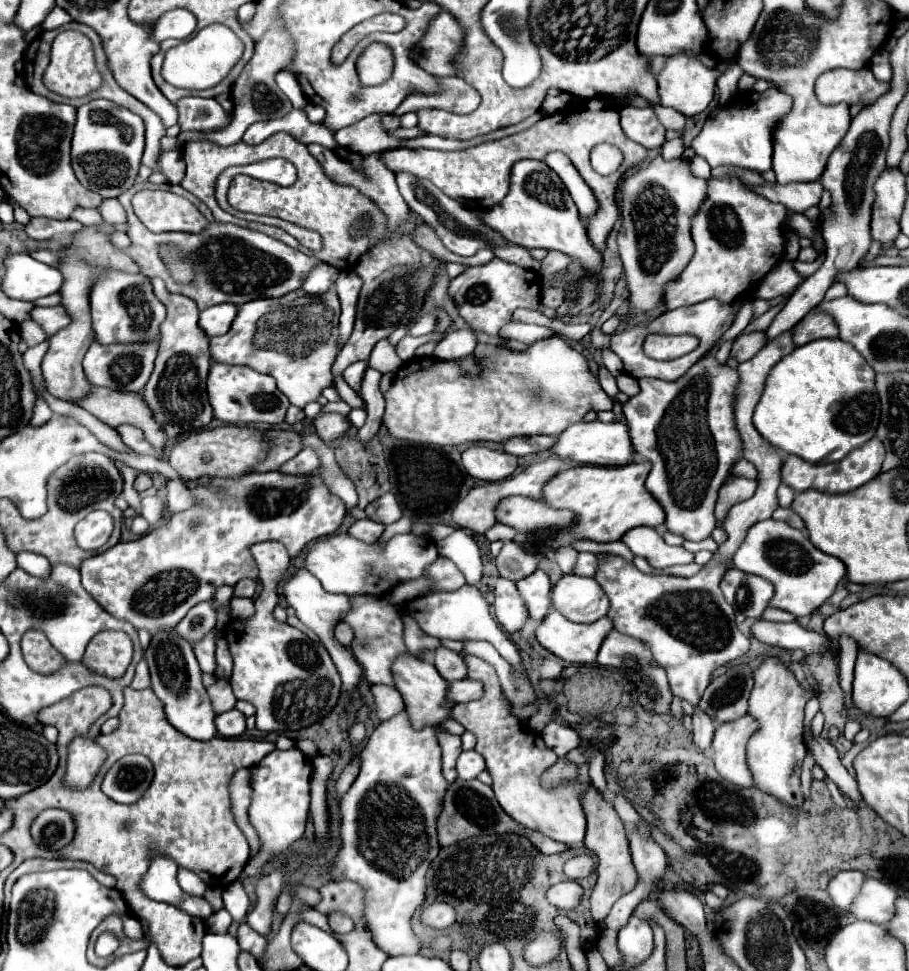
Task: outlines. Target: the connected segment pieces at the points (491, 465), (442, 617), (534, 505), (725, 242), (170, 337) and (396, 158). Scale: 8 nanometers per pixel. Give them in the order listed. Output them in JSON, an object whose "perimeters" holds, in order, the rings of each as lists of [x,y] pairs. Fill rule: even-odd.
{"perimeters":[[[[472,446],[462,452],[466,472],[476,480],[496,482],[512,476],[516,470],[516,456],[504,454],[502,450],[490,450],[484,446]]],[[[462,586],[456,592],[438,592],[438,594],[426,596],[426,598],[410,600],[406,614],[410,614],[428,636],[452,638],[452,640],[474,638],[474,640],[490,642],[500,652],[500,656],[512,666],[514,674],[524,674],[522,658],[520,658],[516,646],[506,638],[506,634],[502,634],[498,624],[492,620],[490,612],[488,612],[488,604],[486,604],[486,600],[482,598],[482,594],[478,592],[476,586]]],[[[514,496],[498,502],[496,518],[518,532],[530,532],[538,528],[562,528],[570,526],[574,514],[570,510],[556,510],[542,500]]],[[[708,180],[708,198],[700,206],[698,214],[692,220],[692,240],[696,244],[696,252],[690,264],[680,274],[678,282],[666,286],[666,310],[676,310],[682,306],[692,306],[710,298],[732,304],[738,296],[750,292],[766,278],[766,274],[784,258],[784,228],[786,206],[770,202],[750,190],[744,188],[740,180]]],[[[152,278],[150,282],[154,286],[156,298],[172,314],[172,322],[164,322],[160,326],[160,348],[158,348],[156,368],[142,390],[142,398],[146,406],[154,410],[154,420],[162,426],[162,430],[166,430],[168,444],[172,444],[186,434],[206,428],[214,418],[206,394],[206,376],[210,368],[208,336],[198,326],[200,310],[194,304],[194,300],[182,294],[170,294],[160,278]]],[[[582,108],[578,112],[574,112],[574,110],[572,112],[558,112],[558,114],[542,118],[540,122],[536,122],[536,126],[532,126],[524,132],[518,132],[518,134],[502,138],[502,140],[488,141],[486,145],[482,143],[475,147],[458,150],[458,152],[442,152],[442,150],[428,150],[428,148],[416,148],[416,150],[410,150],[410,148],[392,149],[390,152],[386,152],[384,160],[386,160],[386,166],[392,172],[394,172],[394,168],[397,168],[397,173],[408,170],[418,178],[428,178],[446,196],[450,196],[450,198],[454,198],[462,204],[467,201],[476,201],[478,207],[484,210],[484,208],[502,202],[502,198],[508,194],[508,188],[510,188],[508,180],[510,180],[510,170],[512,170],[514,162],[518,162],[522,158],[542,160],[546,156],[546,154],[542,154],[544,152],[542,144],[546,144],[548,152],[552,152],[552,150],[564,152],[572,160],[572,164],[576,166],[576,170],[580,172],[584,182],[592,188],[592,192],[598,200],[598,210],[588,218],[586,228],[588,228],[588,238],[590,238],[592,246],[598,252],[604,252],[606,238],[608,238],[608,234],[612,232],[612,228],[618,220],[618,206],[616,206],[616,200],[614,200],[616,186],[618,186],[622,174],[628,168],[640,164],[646,158],[646,148],[624,136],[624,132],[620,128],[620,116],[614,108],[606,108],[606,110],[600,110],[600,112],[592,112],[592,110],[586,110],[586,108]],[[602,142],[614,144],[624,154],[622,166],[610,176],[602,176],[590,166],[590,150],[594,148],[594,144],[602,144]],[[600,202],[608,202],[608,204],[600,204]]]]}

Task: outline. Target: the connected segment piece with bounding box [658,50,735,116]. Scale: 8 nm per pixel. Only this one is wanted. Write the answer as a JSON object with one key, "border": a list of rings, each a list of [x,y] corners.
{"border":[[[682,50],[674,56],[666,58],[666,64],[662,68],[662,72],[658,74],[658,92],[660,92],[660,104],[678,110],[684,116],[694,116],[700,114],[702,110],[706,110],[706,106],[710,104],[712,96],[714,96],[714,86],[718,77],[726,70],[726,68],[735,63],[735,59],[720,62],[715,69],[706,68],[698,54],[688,54],[692,50]]]}

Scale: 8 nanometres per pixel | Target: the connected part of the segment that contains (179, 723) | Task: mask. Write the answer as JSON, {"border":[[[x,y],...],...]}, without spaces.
{"border":[[[164,630],[152,636],[150,646],[144,652],[144,660],[150,668],[152,678],[152,690],[162,700],[164,712],[168,716],[168,722],[194,740],[210,740],[216,736],[214,726],[214,712],[210,706],[210,700],[206,696],[206,690],[202,686],[202,672],[196,662],[196,656],[192,652],[190,642],[186,642],[176,630]]]}

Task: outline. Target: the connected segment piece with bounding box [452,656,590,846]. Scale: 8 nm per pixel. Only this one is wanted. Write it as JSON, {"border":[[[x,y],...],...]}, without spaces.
{"border":[[[466,656],[466,664],[468,664],[468,678],[480,680],[484,684],[484,698],[478,702],[456,704],[452,710],[452,718],[458,720],[468,732],[472,732],[478,738],[474,750],[482,754],[486,760],[486,770],[492,776],[492,790],[496,794],[498,804],[510,818],[514,818],[518,824],[530,830],[542,832],[544,836],[556,842],[564,842],[568,846],[582,844],[586,832],[582,794],[590,788],[590,776],[588,776],[590,754],[586,752],[586,744],[566,754],[566,758],[574,760],[580,768],[578,780],[558,792],[546,792],[540,786],[540,774],[548,766],[552,766],[558,760],[558,756],[554,754],[554,750],[550,750],[544,744],[540,734],[524,730],[522,724],[510,714],[510,706],[502,694],[494,668],[476,656]]]}

